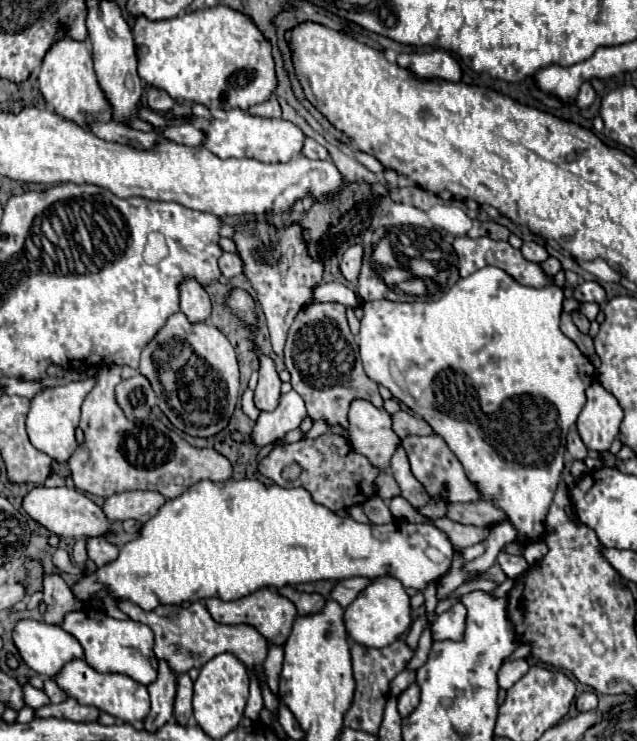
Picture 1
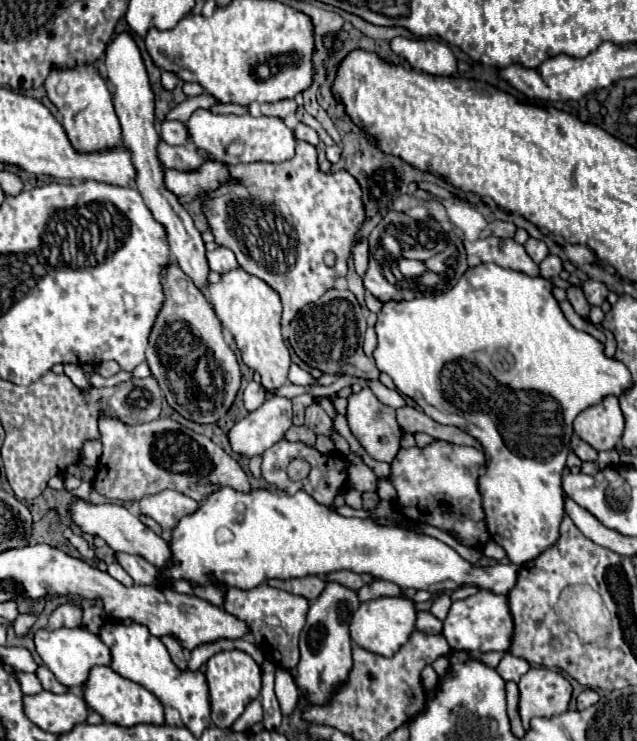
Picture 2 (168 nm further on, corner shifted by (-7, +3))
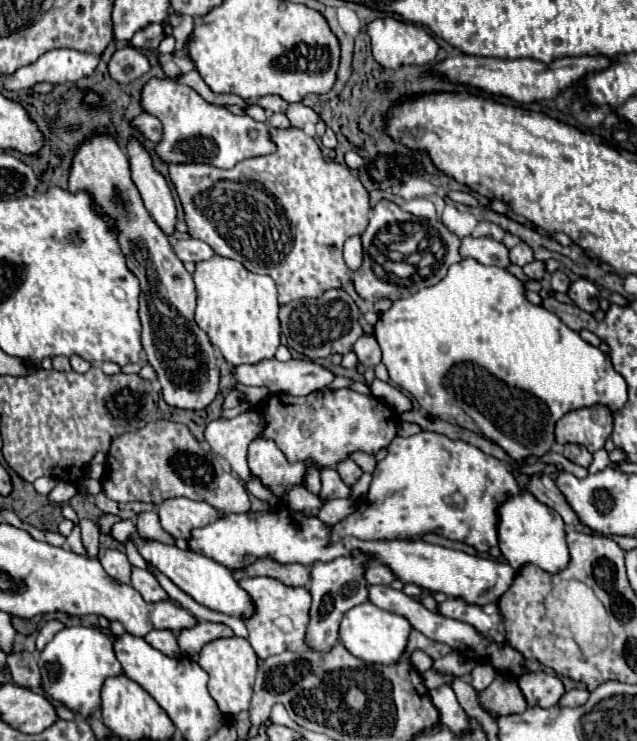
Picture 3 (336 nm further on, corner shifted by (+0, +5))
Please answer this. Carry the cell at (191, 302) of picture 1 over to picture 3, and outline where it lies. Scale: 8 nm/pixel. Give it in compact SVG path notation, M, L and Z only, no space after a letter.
M129 137L127 157L131 165L133 183L139 189L145 209L149 211L153 221L161 227L161 231L171 237L177 225L177 207L165 177L153 167L149 151L143 147L143 143L137 137Z

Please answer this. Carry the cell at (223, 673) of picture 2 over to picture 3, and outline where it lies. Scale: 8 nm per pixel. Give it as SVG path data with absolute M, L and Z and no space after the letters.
M229 637L207 643L199 653L199 665L209 675L209 695L215 699L223 715L237 715L239 711L249 709L255 673L257 673L257 655L247 639Z

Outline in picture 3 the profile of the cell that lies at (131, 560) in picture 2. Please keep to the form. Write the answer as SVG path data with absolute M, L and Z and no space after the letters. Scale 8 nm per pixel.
M131 567L131 585L143 595L145 601L163 601L163 599L169 597L161 589L155 575L145 571L145 569L139 569L139 567Z

